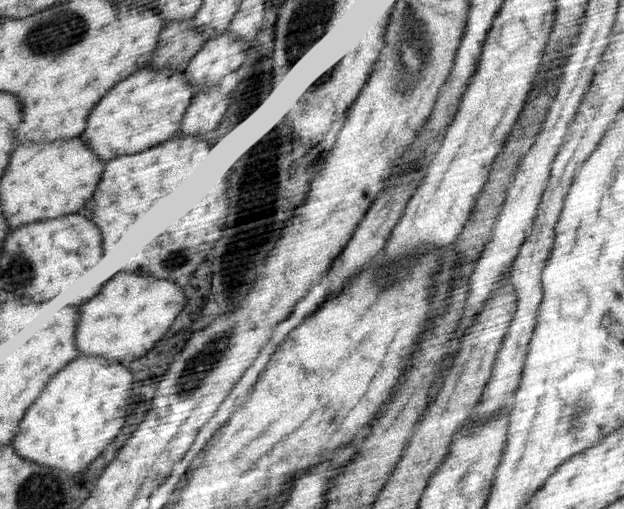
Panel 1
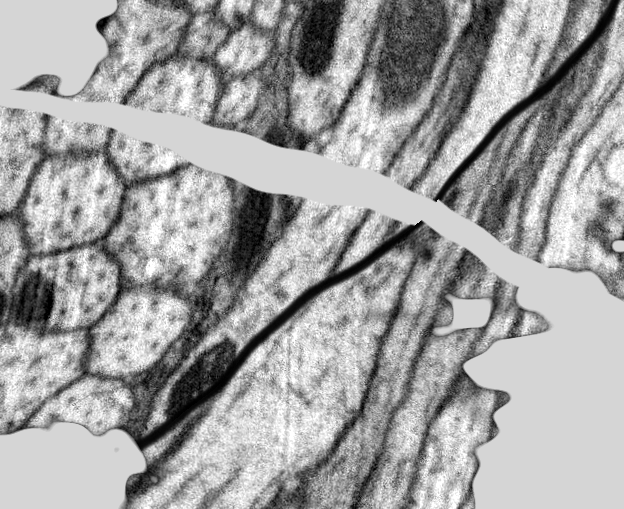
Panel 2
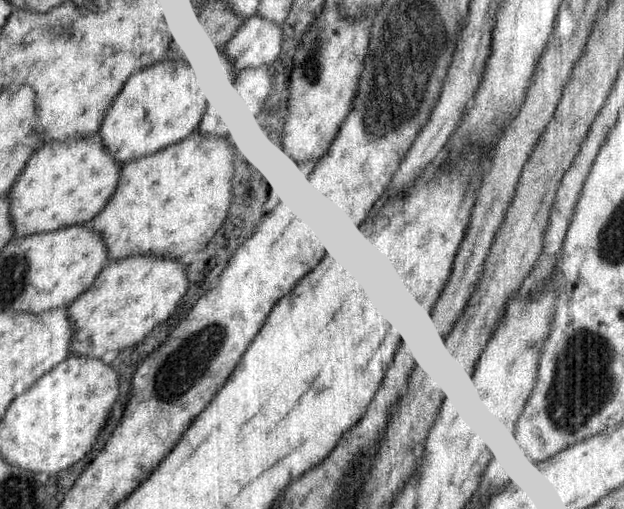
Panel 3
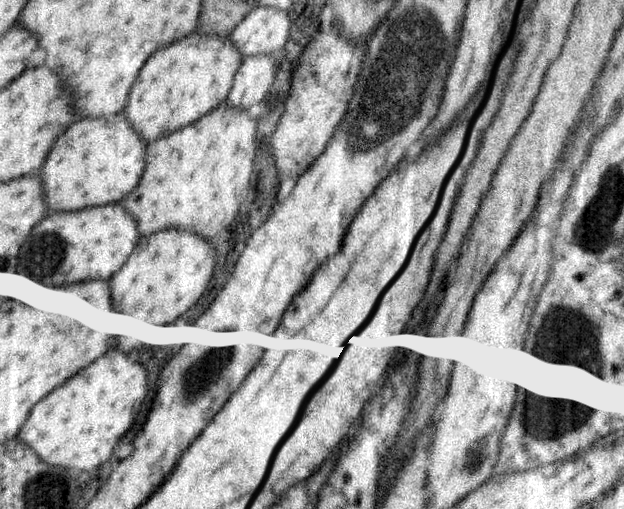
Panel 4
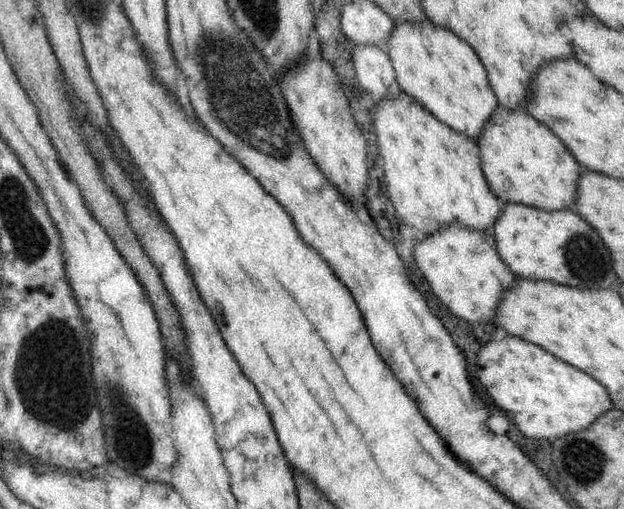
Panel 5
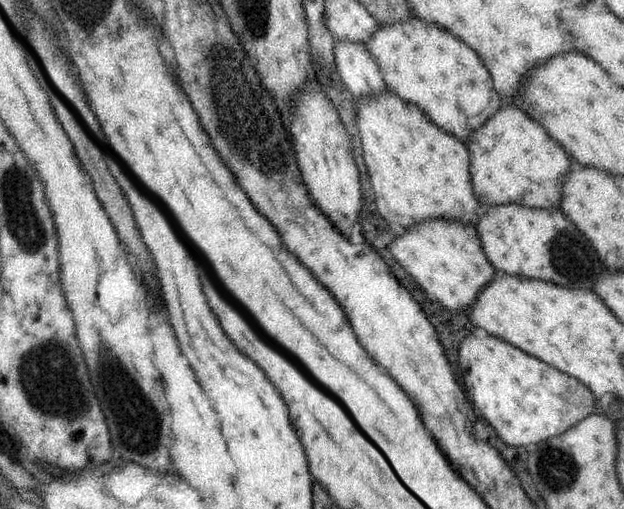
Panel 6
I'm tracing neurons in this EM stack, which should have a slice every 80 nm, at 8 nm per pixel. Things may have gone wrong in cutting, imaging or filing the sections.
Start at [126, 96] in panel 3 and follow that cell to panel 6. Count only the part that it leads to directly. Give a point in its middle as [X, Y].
[423, 63]

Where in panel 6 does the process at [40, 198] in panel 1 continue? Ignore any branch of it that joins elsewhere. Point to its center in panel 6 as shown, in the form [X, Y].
[509, 160]

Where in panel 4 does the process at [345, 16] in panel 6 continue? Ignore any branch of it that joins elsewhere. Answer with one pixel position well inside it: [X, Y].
[265, 30]

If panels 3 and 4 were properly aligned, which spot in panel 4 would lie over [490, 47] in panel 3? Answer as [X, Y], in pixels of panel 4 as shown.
[488, 54]

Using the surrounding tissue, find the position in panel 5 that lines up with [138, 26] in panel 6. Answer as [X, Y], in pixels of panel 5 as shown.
[145, 29]

